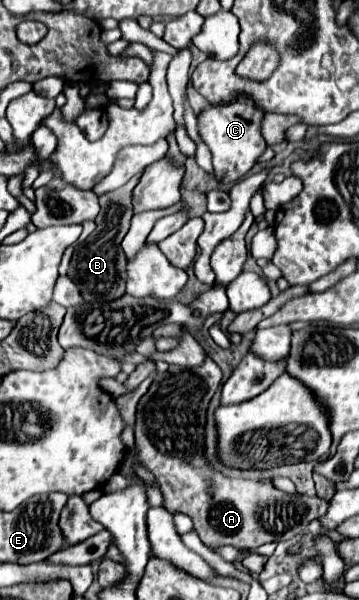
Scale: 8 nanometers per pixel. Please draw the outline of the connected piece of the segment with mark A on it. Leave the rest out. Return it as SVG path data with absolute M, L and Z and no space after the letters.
M206 356L200 366L194 368L182 368L182 366L170 366L168 372L156 374L154 382L150 384L148 392L140 398L138 402L138 412L136 412L136 426L134 426L134 436L136 436L136 454L138 462L154 474L154 478L160 484L160 490L166 500L166 508L170 512L180 510L188 514L194 522L194 528L202 542L206 546L222 546L230 544L236 548L258 548L260 544L266 542L280 542L280 540L290 540L296 534L300 534L308 522L314 518L326 516L330 502L318 496L306 496L306 494L284 494L274 486L266 486L254 480L236 480L236 478L224 478L216 472L210 470L202 456L204 448L204 422L206 422L206 410L208 402L218 390L218 384L222 380L222 372L218 364Z

